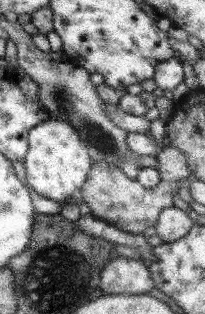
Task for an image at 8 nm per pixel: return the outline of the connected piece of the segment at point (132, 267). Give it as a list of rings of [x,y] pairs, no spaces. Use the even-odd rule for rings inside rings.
[[[129,257],[111,259],[102,276],[103,294],[147,294],[154,287],[147,264]]]

